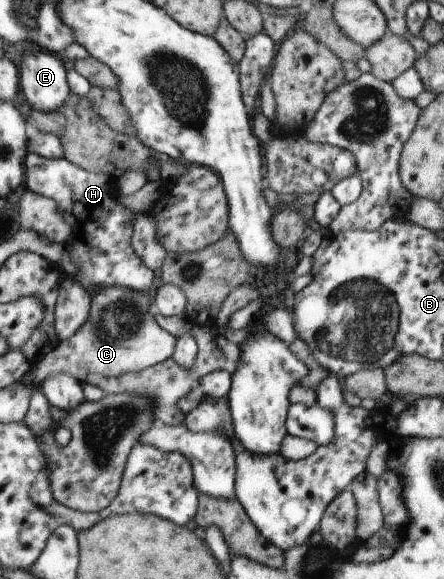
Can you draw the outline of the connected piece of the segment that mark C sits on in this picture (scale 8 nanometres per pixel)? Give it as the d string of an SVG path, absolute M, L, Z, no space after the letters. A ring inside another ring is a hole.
M109 286L94 291L91 298L89 319L66 340L31 367L31 380L41 390L46 379L69 374L86 381L93 374L102 377L119 377L140 371L170 359L176 348L176 338L166 334L154 322L154 316L146 310L151 296L146 291L135 291L127 286Z

